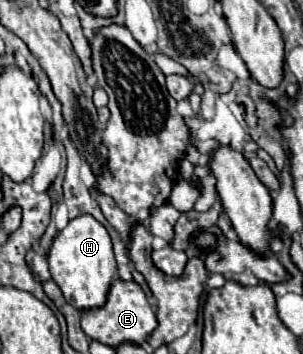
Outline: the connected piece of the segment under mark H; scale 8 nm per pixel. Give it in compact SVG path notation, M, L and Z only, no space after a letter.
M85 215L69 221L69 225L57 233L47 257L49 257L51 279L59 285L69 305L73 305L79 311L105 305L109 287L115 279L117 263L113 257L111 237L95 217Z

